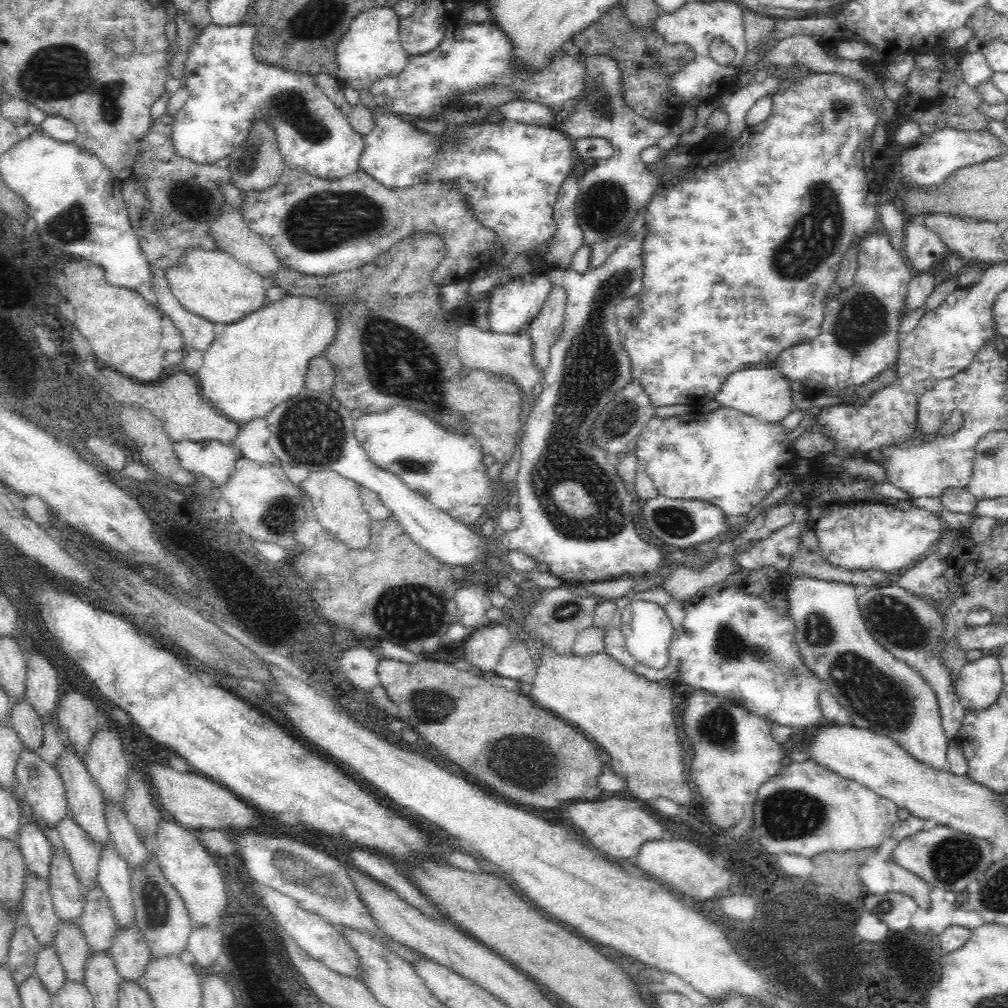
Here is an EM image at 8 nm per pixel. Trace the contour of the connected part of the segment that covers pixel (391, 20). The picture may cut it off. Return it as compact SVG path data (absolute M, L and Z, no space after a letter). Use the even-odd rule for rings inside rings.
M378 6L360 12L360 16L356 16L350 30L344 34L344 40L340 40L336 48L338 66L340 66L336 80L350 82L356 90L360 90L360 88L368 88L372 80L384 74L400 72L408 58L408 52L404 50L400 40L400 22L402 16L394 10L394 6Z

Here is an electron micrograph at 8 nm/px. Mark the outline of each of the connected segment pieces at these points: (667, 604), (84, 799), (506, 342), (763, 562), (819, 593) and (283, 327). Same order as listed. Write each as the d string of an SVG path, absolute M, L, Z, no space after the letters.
M664 586L662 588L654 588L654 590L648 590L648 592L628 592L624 594L622 598L614 598L618 610L614 614L614 618L606 624L606 654L614 660L618 660L620 664L624 664L626 668L634 670L636 674L640 676L646 676L648 680L664 680L664 668L650 668L650 666L644 666L640 664L638 660L632 658L632 654L626 650L626 640L624 640L624 634L622 634L622 612L628 604L632 602L656 602L660 604L666 612L668 612L668 618L672 620L674 628L678 628L678 634L674 634L674 640L684 634L684 618L688 614L688 600L680 600L676 596L672 596Z
M66 738L62 742L62 748L60 748L60 754L58 754L58 760L56 760L56 768L60 772L60 776L64 778L64 786L66 786L66 798L68 798L68 808L70 812L74 814L76 822L86 830L90 832L90 836L94 836L94 840L100 844L104 842L106 838L110 838L110 830L106 826L106 820L104 820L104 790L102 786L98 784L96 778L92 778L92 774L88 772L86 764L84 764L84 756L78 752L78 748L74 746L74 742L70 738Z
M464 326L460 328L460 334L458 334L458 352L460 352L460 358L464 358L464 362L470 368L482 368L482 370L506 376L508 380L518 384L522 392L532 392L532 388L542 384L546 376L546 368L540 362L536 362L536 342L534 342L532 330L526 330L522 334L518 332L498 334L492 330L482 332L474 326Z
M802 504L796 510L794 516L796 516L796 520L790 526L772 532L764 540L756 540L754 544L750 544L736 558L736 564L742 566L742 568L748 568L750 572L752 570L760 570L764 566L774 566L778 572L782 572L782 576L790 576L790 578L798 576L792 570L790 556L796 550L796 542L798 542L800 528L806 528L806 506Z
M800 576L790 582L788 592L790 592L792 620L796 622L794 644L800 652L800 660L804 662L808 670L814 672L814 676L818 676L822 686L838 698L838 702L842 704L842 710L850 714L850 724L854 728L864 728L864 730L872 730L876 734L888 736L896 740L916 760L922 760L926 764L932 764L934 768L944 770L948 764L950 742L942 728L938 696L936 692L932 692L924 676L914 666L910 666L906 660L892 656L884 646L878 644L878 640L872 638L862 618L862 612L858 608L856 586L846 582Z
M286 292L280 298L274 298L266 302L262 308L236 320L234 324L228 324L204 352L204 366L198 370L204 396L234 422L248 424L254 418L268 416L278 404L286 402L288 398L304 390L310 362L322 358L340 332L342 312L344 304L338 302L334 296Z

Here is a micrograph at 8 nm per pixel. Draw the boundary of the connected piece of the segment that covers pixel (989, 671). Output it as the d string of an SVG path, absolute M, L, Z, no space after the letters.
M984 656L976 662L968 662L954 686L954 696L964 712L986 712L1000 700L1004 692L1004 672L1000 658Z

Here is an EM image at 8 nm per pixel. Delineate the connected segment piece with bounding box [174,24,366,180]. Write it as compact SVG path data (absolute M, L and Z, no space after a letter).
M208 26L192 44L192 54L186 66L186 90L188 102L174 118L174 146L178 156L184 156L198 164L224 164L226 156L232 154L246 138L248 126L252 118L268 118L272 120L278 142L280 154L286 164L294 164L302 168L306 174L324 180L344 180L352 174L362 172L360 162L366 152L366 142L360 132L356 132L344 118L342 110L324 96L324 92L316 86L316 80L310 76L292 74L284 68L262 64L254 58L252 50L252 36L254 30L250 26L234 26L234 28L218 28Z

